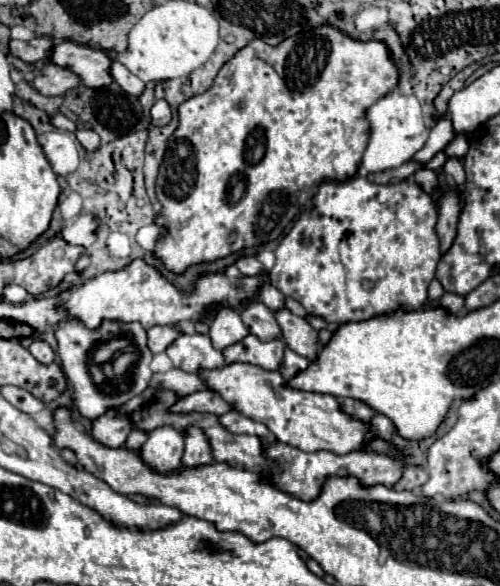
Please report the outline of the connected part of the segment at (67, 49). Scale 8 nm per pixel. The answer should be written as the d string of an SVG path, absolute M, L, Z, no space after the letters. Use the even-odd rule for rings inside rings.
M74 41L56 43L50 49L48 63L74 71L86 87L102 87L112 83L112 77L108 73L112 63L110 55L90 45L82 45Z

